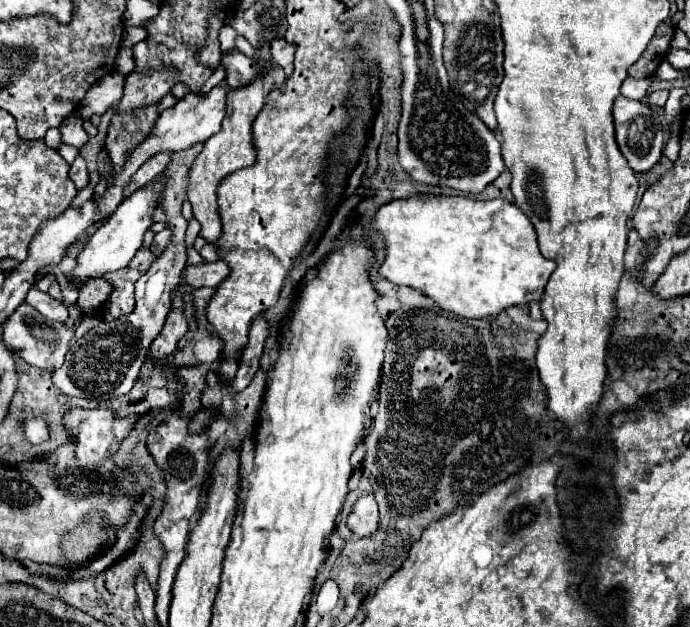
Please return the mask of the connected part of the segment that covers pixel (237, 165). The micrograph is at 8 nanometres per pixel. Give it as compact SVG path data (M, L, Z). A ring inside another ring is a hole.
M272 68L272 70L264 70L264 72L266 74L256 78L252 84L248 84L240 90L228 92L228 98L226 98L228 110L226 110L226 118L222 120L222 130L204 142L204 150L198 154L198 158L194 160L194 164L190 168L188 200L194 208L194 218L202 226L200 238L204 238L208 244L216 244L216 240L222 234L222 220L218 214L216 190L228 174L254 164L254 160L256 160L256 146L254 146L254 136L252 136L254 118L264 108L264 102L266 102L264 98L270 94L274 84L284 86L284 80L286 80L286 74L280 68Z

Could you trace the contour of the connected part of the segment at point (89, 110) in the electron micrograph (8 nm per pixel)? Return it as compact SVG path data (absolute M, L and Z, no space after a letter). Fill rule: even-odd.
M116 72L100 78L84 96L84 102L80 104L80 114L82 116L104 114L110 106L118 104L118 100L122 98L122 88L124 88L124 74Z

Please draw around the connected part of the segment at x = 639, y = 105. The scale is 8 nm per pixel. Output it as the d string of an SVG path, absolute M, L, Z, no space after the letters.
M618 96L614 100L614 124L616 124L616 142L620 146L620 152L628 160L630 168L638 174L650 170L660 160L664 150L664 128L658 112L646 102Z

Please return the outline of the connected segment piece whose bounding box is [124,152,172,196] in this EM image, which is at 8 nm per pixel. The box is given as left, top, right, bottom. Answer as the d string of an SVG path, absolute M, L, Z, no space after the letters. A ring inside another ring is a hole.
M158 152L154 154L148 162L144 162L138 172L132 176L132 180L128 182L128 186L124 188L124 196L130 196L132 192L136 192L138 188L150 184L154 178L158 178L162 174L162 170L168 166L172 154L170 152Z

